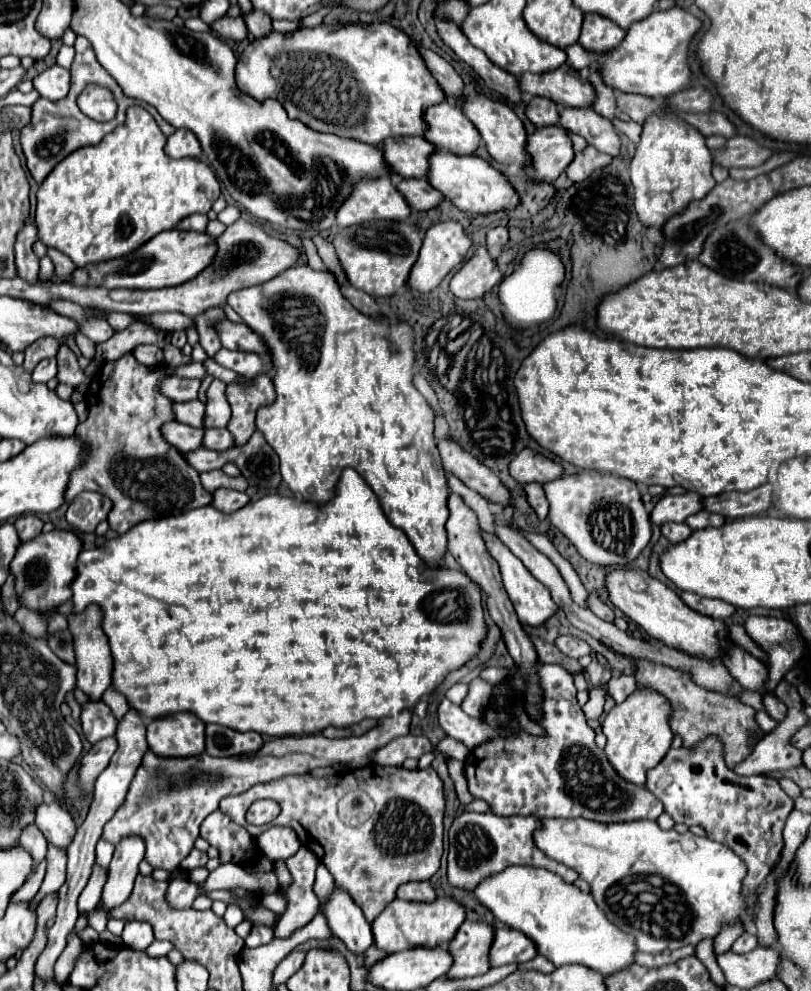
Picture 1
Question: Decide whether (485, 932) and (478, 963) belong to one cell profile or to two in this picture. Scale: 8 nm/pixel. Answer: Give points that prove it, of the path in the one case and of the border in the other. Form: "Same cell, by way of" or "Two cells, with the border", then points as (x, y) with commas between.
Same cell, by way of (474, 955)

